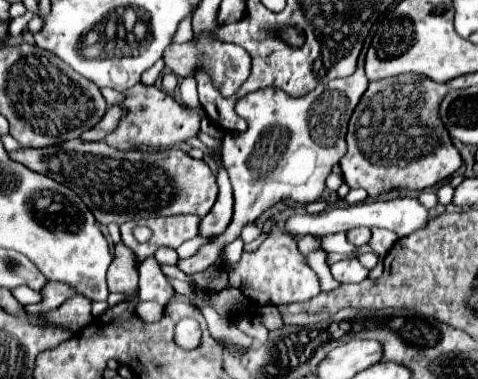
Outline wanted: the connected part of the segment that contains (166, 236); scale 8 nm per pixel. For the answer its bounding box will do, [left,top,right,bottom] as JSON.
[121,215,199,265]

